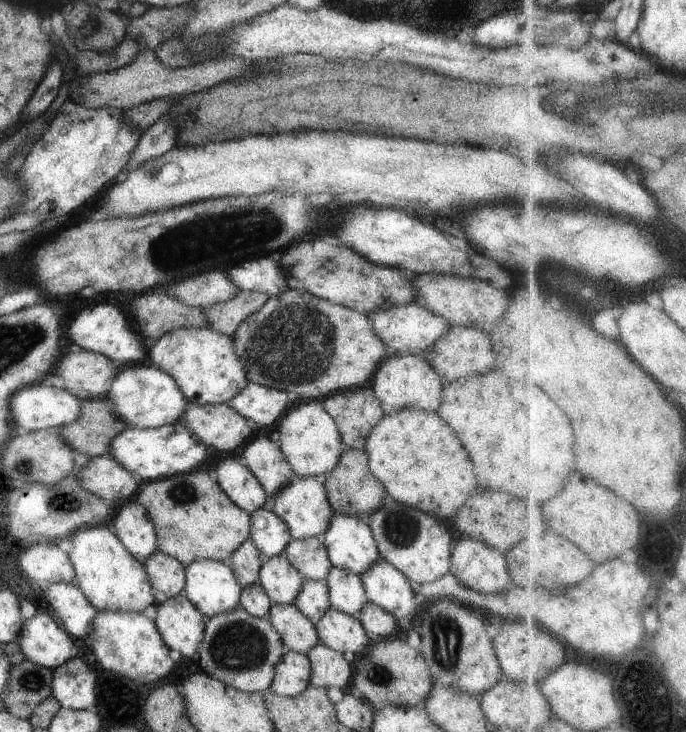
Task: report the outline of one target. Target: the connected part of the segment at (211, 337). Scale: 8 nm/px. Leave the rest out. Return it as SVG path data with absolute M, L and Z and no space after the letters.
M178 328L166 332L156 341L151 341L147 350L147 362L161 368L174 378L180 392L189 403L224 404L230 402L248 386L248 376L242 360L234 352L234 339L206 328Z

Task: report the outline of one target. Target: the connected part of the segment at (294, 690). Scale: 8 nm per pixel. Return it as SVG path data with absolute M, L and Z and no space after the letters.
M290 651L282 656L275 668L275 675L266 690L278 696L298 696L308 688L311 664L305 654Z

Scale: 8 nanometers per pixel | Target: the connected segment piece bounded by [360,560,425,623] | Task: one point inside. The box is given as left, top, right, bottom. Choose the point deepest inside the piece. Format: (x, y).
(386, 586)

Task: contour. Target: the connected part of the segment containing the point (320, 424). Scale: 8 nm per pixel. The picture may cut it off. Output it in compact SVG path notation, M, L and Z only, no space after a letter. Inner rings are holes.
M306 401L290 408L277 422L280 431L278 446L286 456L292 470L300 477L320 476L326 477L332 472L347 446L342 442L338 425L332 416L323 407L321 401Z

